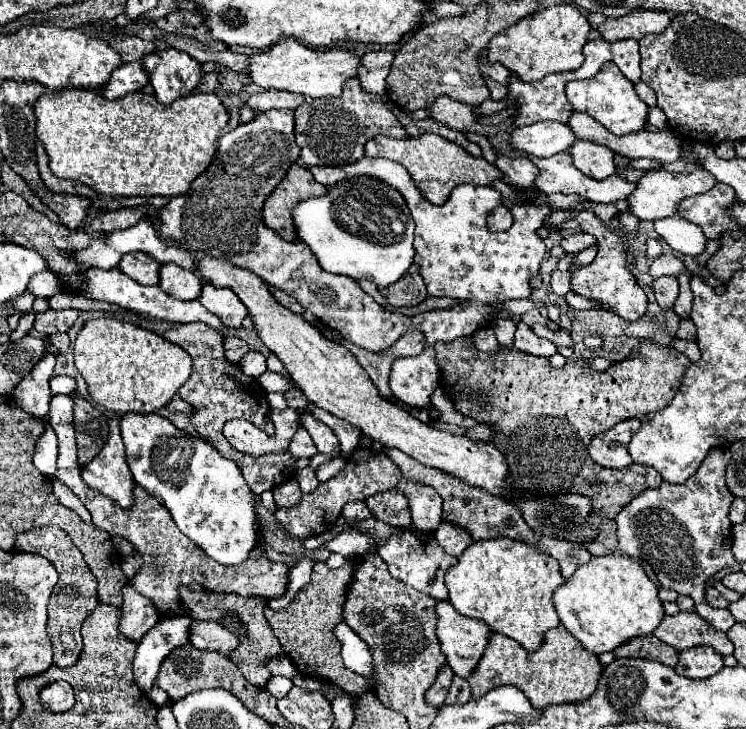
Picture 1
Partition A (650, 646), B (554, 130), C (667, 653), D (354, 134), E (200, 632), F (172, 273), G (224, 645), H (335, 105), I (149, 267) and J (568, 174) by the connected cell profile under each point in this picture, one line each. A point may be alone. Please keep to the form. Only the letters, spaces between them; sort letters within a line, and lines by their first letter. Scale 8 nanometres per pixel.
A C
B
D H
E G
F
I
J

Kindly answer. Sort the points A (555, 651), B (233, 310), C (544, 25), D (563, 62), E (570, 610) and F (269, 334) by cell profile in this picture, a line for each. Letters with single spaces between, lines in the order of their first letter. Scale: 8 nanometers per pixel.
A
B
C D
E
F

